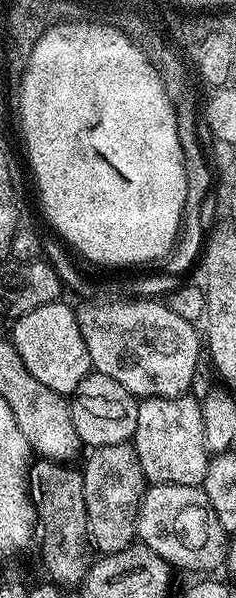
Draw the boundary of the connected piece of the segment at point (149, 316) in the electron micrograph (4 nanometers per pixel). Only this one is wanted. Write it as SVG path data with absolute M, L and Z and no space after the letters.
M125 297L123 300L100 302L101 300L85 300L81 306L75 307L78 320L78 332L82 332L82 340L86 340L86 352L90 352L92 370L98 374L110 376L110 380L118 380L122 388L126 388L137 399L145 398L178 398L189 393L191 380L198 356L202 353L202 338L196 335L197 327L187 322L178 312L174 312L163 301L151 297Z

